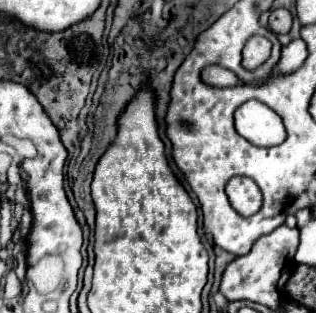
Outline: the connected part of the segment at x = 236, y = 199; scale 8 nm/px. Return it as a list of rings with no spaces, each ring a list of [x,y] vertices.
[[[233,177],[227,183],[227,197],[231,207],[241,215],[253,215],[255,211],[259,211],[259,205],[263,203],[259,187],[255,185],[255,181],[251,183],[251,179],[247,177]]]

